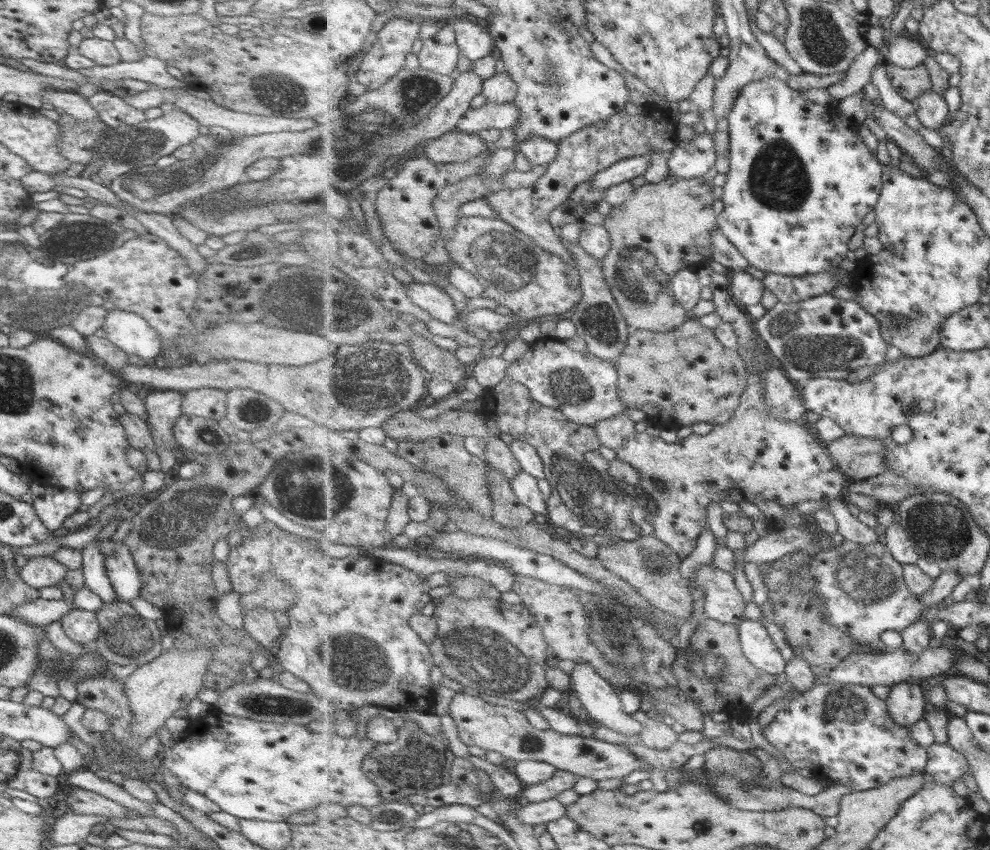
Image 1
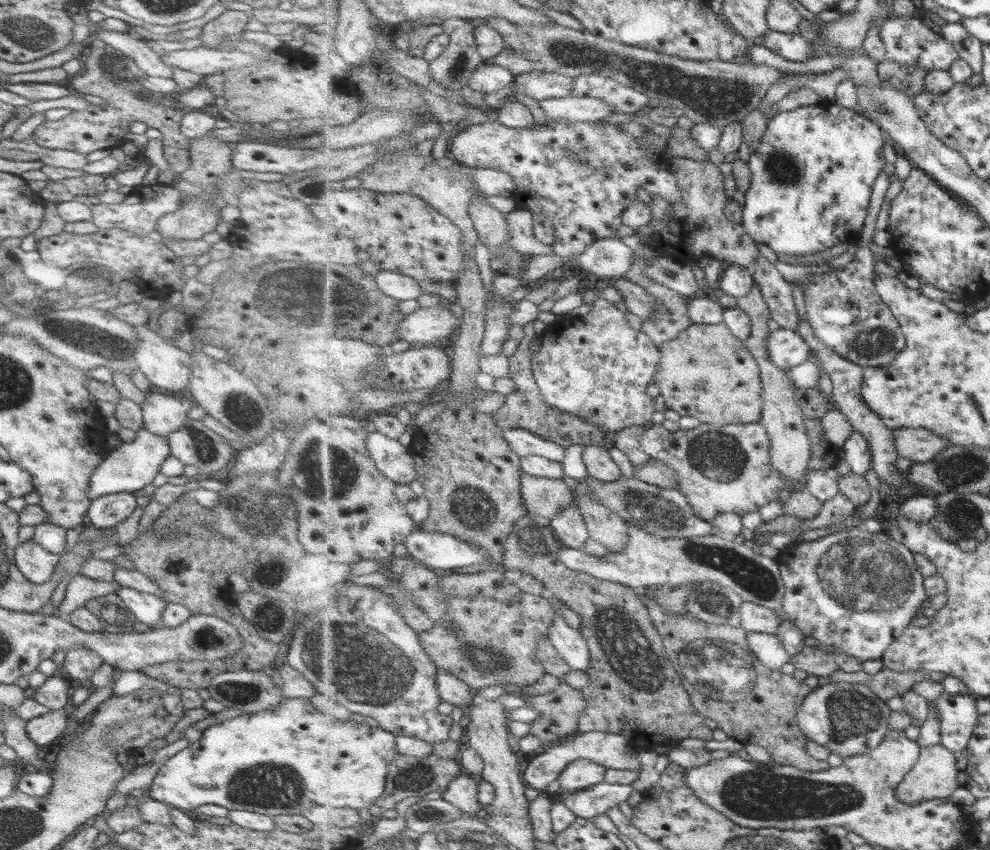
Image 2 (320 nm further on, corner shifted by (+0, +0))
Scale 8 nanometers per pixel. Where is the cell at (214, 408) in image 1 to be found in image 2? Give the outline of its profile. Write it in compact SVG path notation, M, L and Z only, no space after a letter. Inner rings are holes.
M147 392L140 404L142 428L155 436L167 436L179 430L187 420L187 412L194 400L190 396Z

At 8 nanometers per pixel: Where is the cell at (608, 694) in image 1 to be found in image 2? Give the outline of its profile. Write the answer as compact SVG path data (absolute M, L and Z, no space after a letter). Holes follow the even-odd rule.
M559 614L549 630L549 640L573 669L587 672L591 666L590 648L578 629L571 628Z

